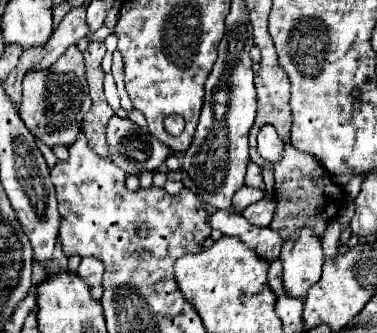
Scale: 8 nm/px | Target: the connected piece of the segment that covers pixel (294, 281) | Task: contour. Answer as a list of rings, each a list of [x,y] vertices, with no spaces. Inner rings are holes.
[[[300,230],[284,242],[280,260],[284,266],[286,296],[306,298],[308,290],[320,280],[322,272],[322,242],[312,230]]]

